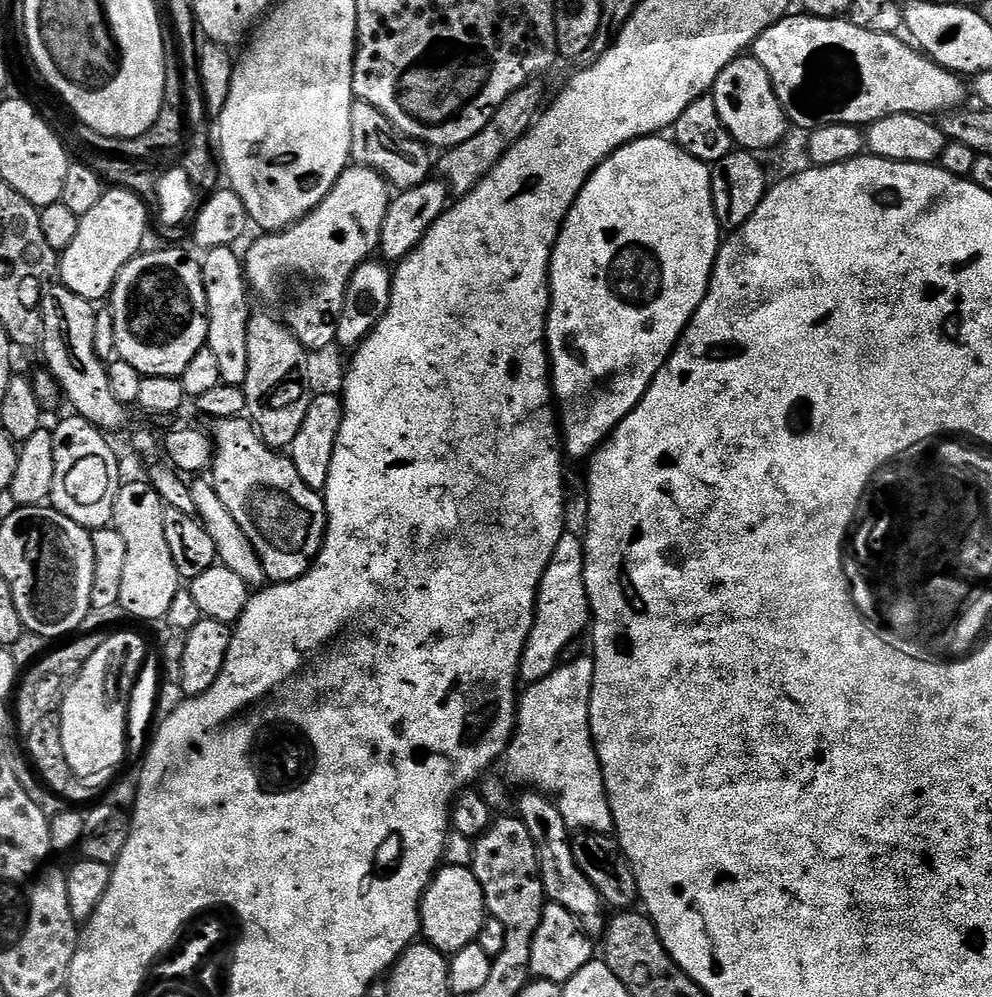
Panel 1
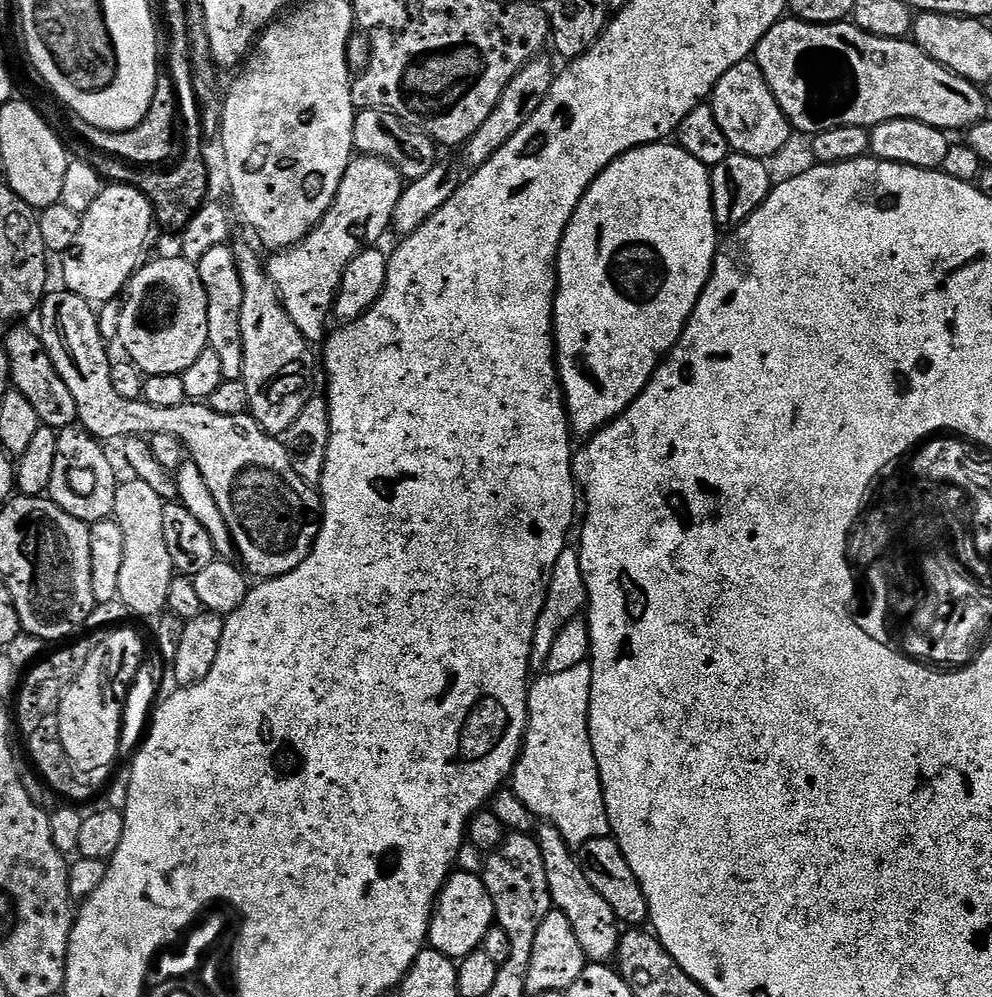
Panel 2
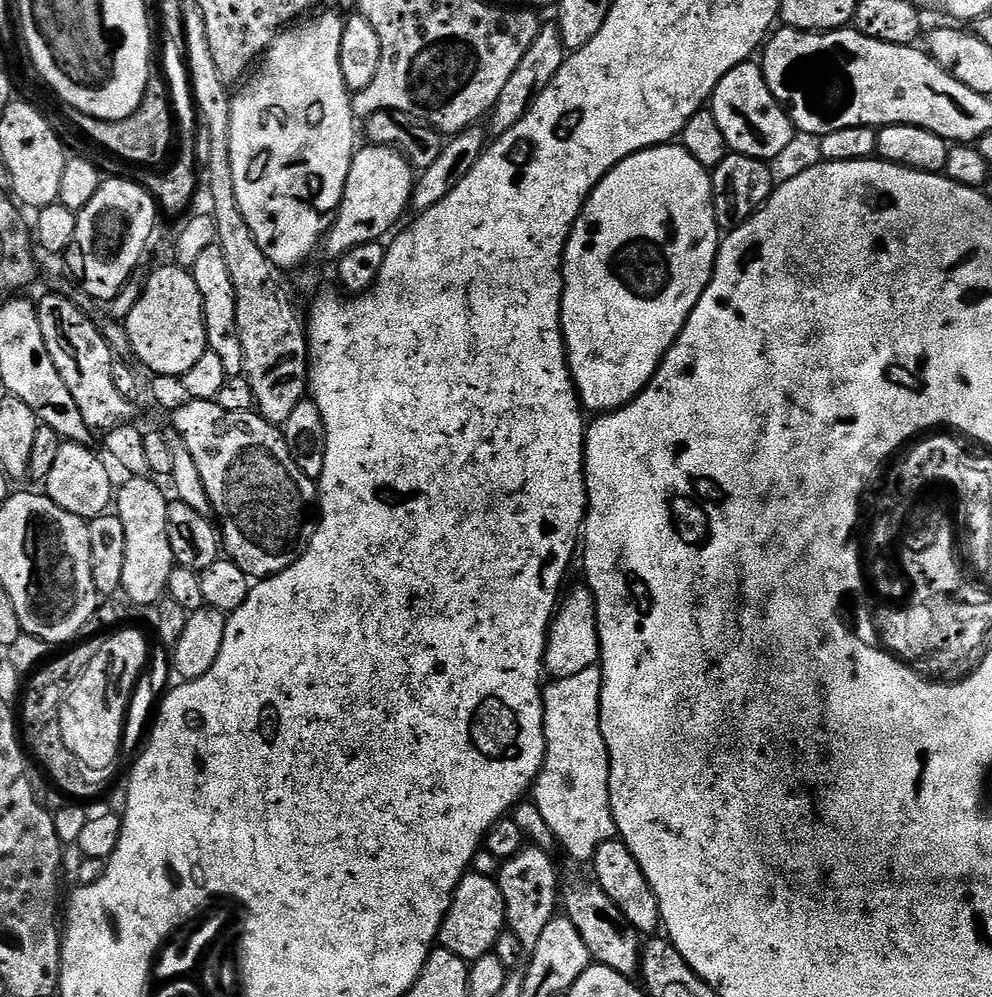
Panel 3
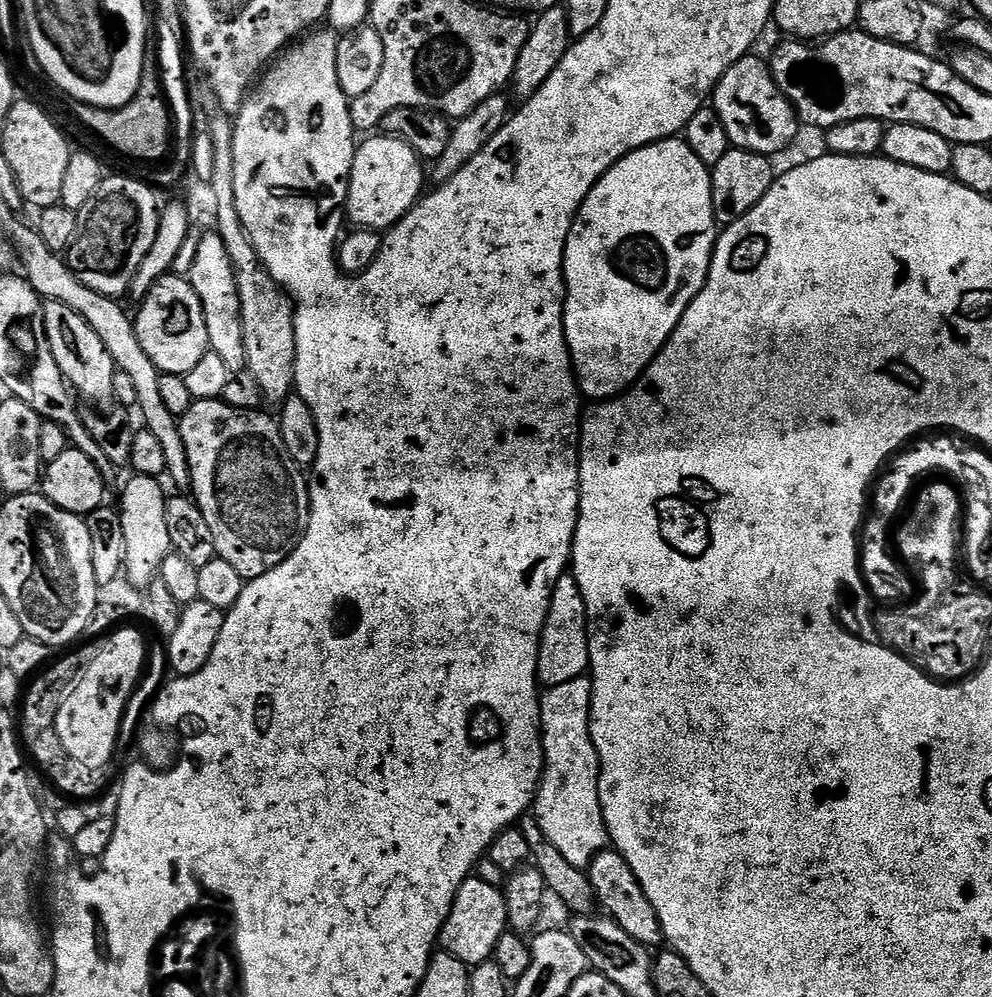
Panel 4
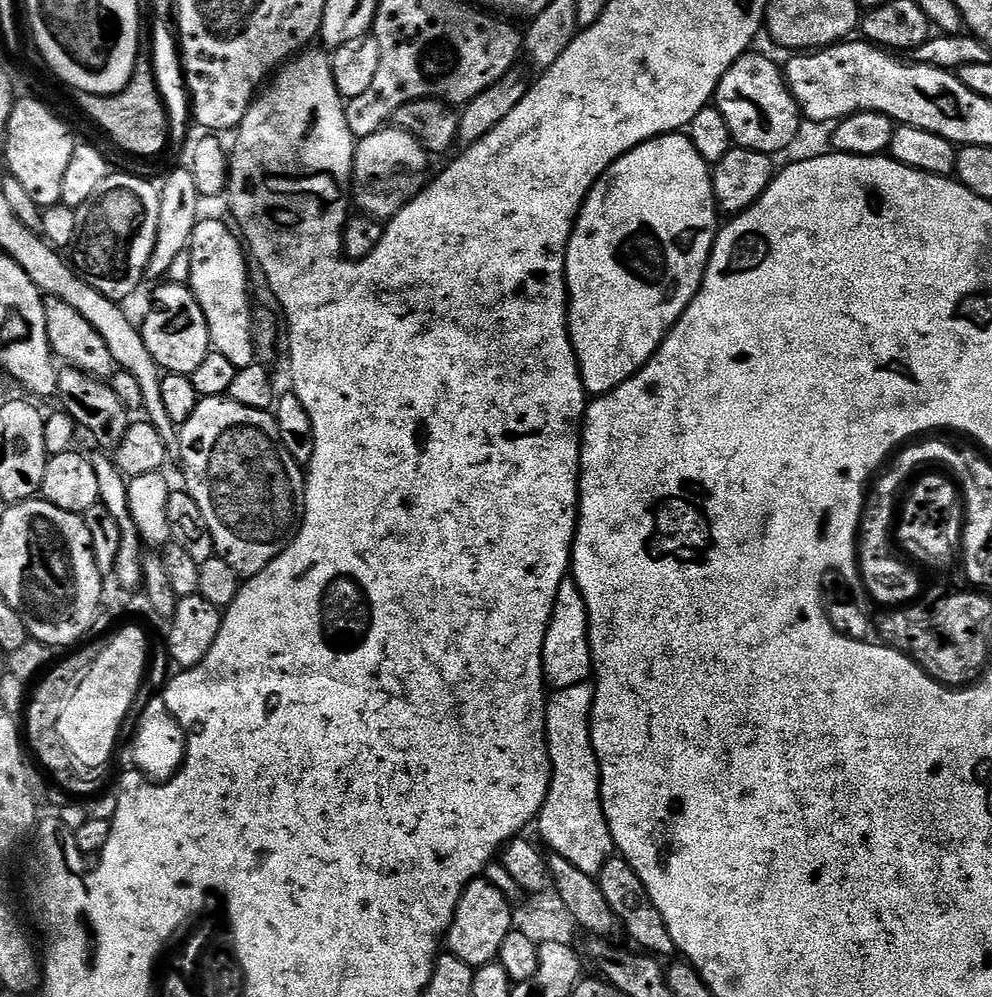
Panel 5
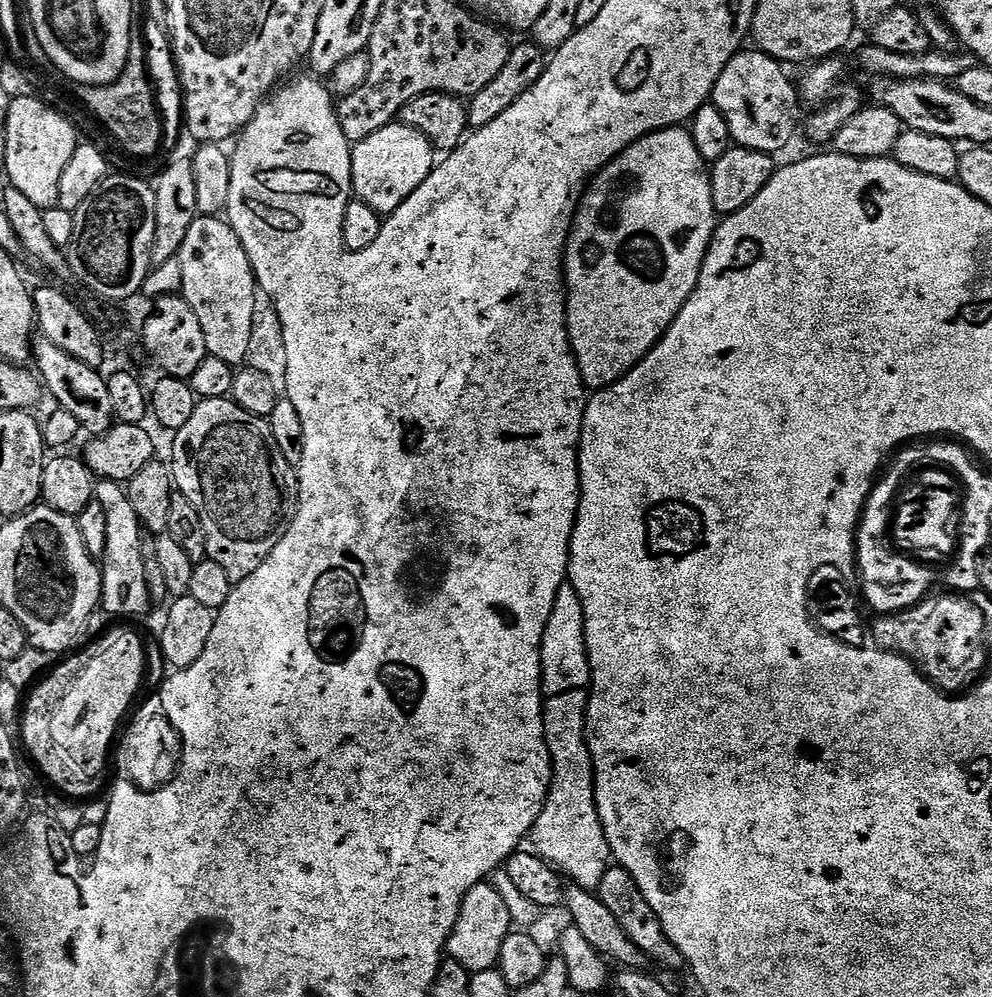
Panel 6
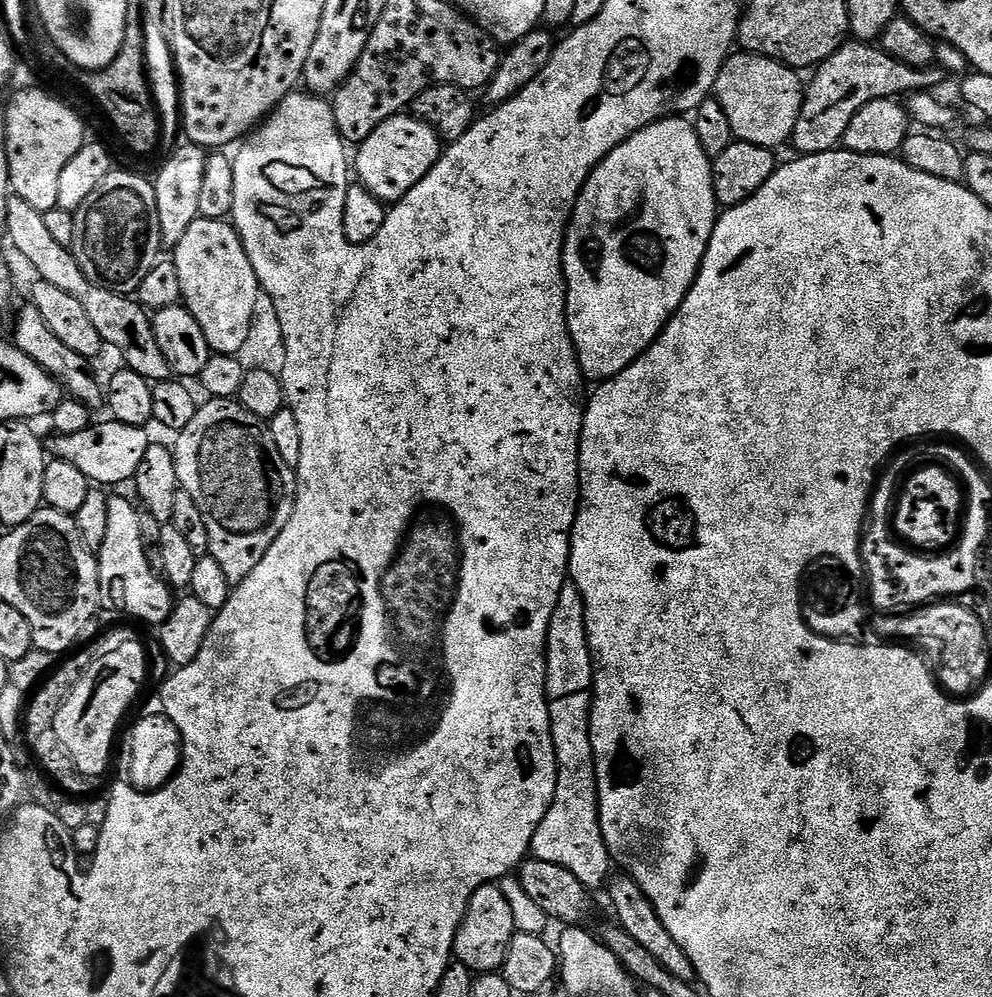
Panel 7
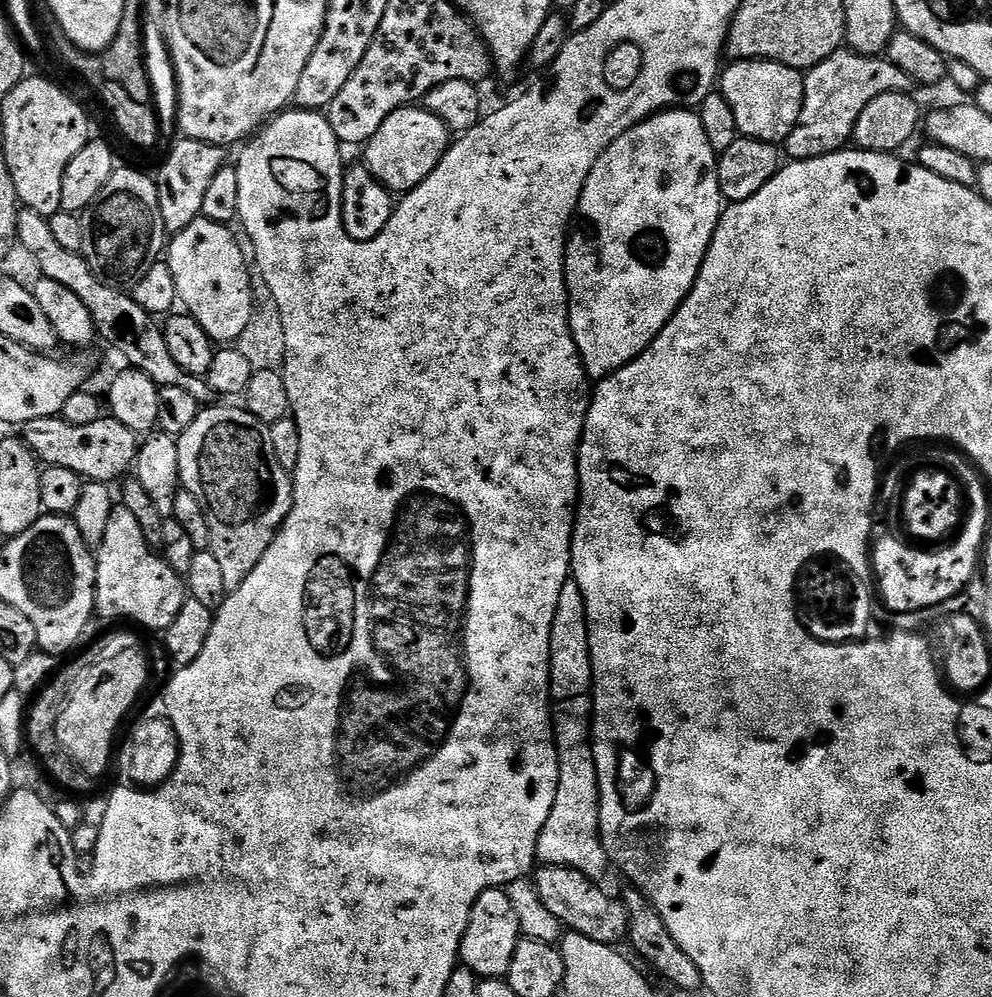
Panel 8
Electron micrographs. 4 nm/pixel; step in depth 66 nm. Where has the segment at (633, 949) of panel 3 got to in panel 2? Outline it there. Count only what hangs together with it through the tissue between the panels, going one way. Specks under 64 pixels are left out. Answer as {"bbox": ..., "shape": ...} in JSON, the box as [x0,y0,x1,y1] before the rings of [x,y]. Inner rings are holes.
{"bbox":[534,822,622,962],"shape":[[[547,822],[539,825],[534,835],[542,850],[542,862],[546,866],[546,882],[550,882],[553,909],[566,918],[570,918],[570,930],[574,930],[574,938],[578,938],[578,946],[582,946],[585,957],[592,962],[608,962],[615,957],[620,948],[622,925],[620,920],[610,910],[610,902],[590,886],[590,878],[582,870],[573,845],[566,843],[562,834],[554,825]]]}

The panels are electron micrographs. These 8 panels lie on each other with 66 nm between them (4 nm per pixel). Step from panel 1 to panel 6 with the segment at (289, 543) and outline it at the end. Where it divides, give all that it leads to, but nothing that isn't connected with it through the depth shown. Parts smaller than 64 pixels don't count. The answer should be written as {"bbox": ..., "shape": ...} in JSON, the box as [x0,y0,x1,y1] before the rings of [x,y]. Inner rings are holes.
{"bbox":[170,400,300,582],"shape":[[[200,400],[194,415],[186,426],[175,429],[176,441],[172,444],[170,471],[174,488],[200,512],[202,526],[206,530],[208,543],[207,559],[218,562],[234,582],[250,578],[266,558],[282,542],[286,530],[290,530],[292,520],[298,510],[300,483],[296,468],[286,462],[286,454],[278,450],[274,442],[274,430],[267,419],[242,410],[235,400]]]}

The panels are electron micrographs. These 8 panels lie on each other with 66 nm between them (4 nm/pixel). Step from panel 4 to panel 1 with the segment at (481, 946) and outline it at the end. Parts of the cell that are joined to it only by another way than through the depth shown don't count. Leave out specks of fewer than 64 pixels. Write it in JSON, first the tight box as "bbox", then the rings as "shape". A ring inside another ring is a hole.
{"bbox":[420,867,489,954],"shape":[[[441,867],[432,877],[420,903],[420,930],[423,939],[439,952],[451,954],[477,943],[485,920],[489,919],[488,907],[482,886],[471,868]]]}

